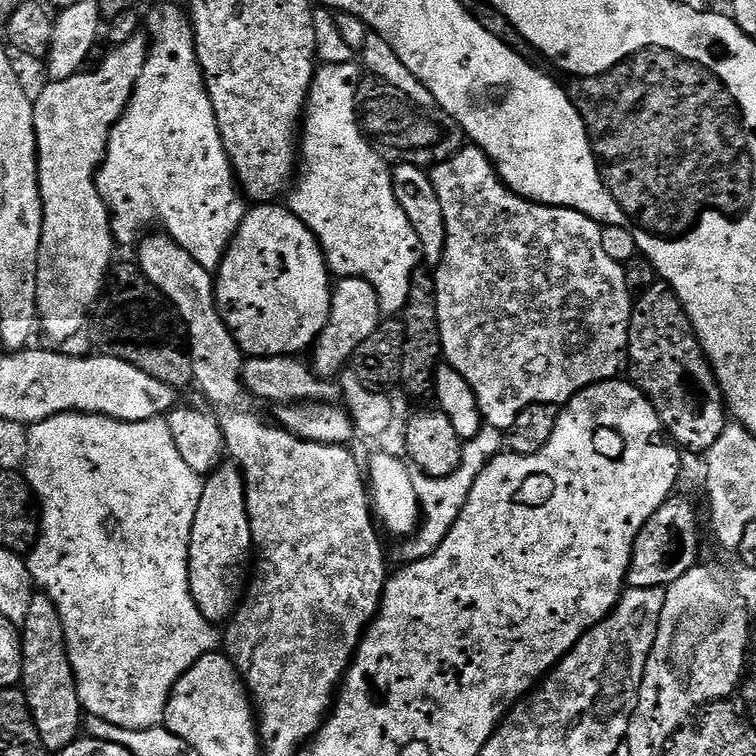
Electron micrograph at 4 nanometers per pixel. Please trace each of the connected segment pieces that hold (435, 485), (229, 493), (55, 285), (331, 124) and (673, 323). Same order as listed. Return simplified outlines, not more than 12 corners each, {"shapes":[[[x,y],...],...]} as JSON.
{"shapes":[[[484,426],[465,443],[446,478],[411,469],[422,523],[401,543],[401,561],[442,546],[458,522],[474,478],[505,448],[505,433]],[[244,478],[205,479],[188,581],[217,626],[243,601],[253,556]],[[137,34],[34,102],[39,323],[81,335],[113,267],[96,172],[150,58]],[[321,63],[286,206],[333,277],[408,305],[422,264],[356,115],[361,65]],[[633,303],[627,363],[672,443],[707,454],[726,401],[684,303]]]}

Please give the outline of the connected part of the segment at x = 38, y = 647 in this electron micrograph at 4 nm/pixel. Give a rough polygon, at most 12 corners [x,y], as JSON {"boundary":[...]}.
{"boundary":[[58,606],[20,628],[22,691],[49,753],[80,735],[80,695]]}

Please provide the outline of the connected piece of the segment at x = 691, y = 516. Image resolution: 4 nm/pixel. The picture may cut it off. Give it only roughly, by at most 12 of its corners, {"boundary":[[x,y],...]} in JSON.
{"boundary":[[681,494],[642,526],[628,588],[663,588],[697,567],[700,516]]}

